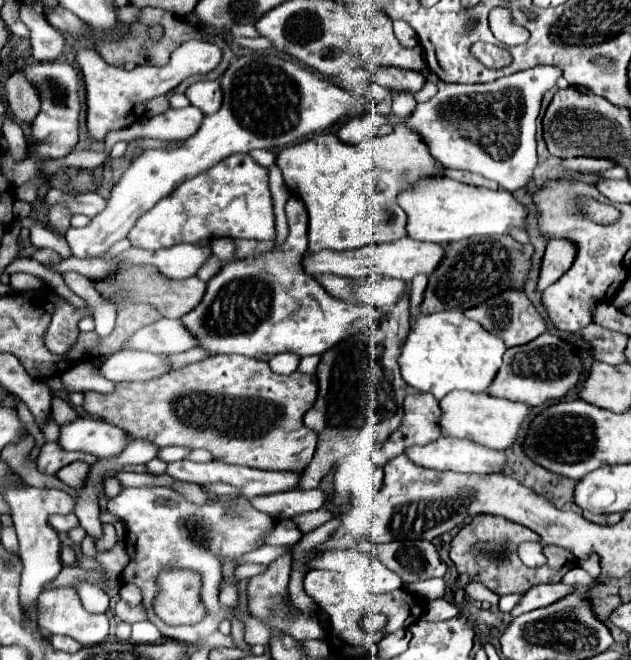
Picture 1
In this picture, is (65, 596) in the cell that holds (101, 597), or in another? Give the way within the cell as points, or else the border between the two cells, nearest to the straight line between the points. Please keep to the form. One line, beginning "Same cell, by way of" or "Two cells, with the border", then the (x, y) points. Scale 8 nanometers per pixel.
Two cells, with the border (77, 588), (78, 595), (82, 600), (82, 605), (84, 605), (84, 607), (90, 613), (108, 614)

